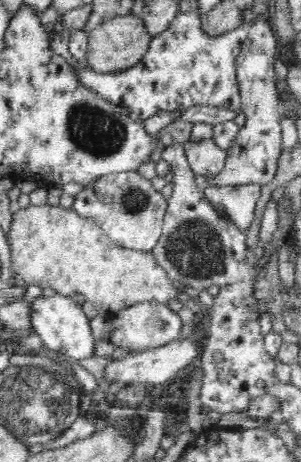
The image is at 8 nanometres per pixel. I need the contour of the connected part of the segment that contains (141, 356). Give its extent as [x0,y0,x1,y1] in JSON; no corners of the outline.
[101,337,199,388]

